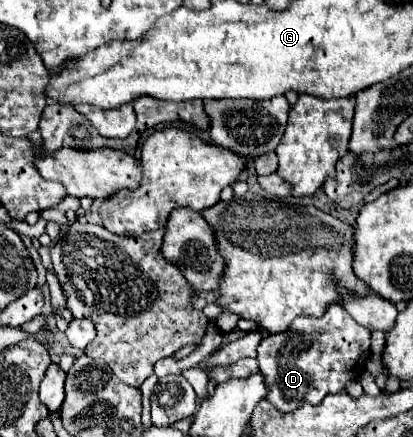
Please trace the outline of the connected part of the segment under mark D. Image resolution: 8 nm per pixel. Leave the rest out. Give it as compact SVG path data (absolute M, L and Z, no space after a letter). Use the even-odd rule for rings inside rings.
M330 304L322 318L312 316L298 316L288 330L264 336L264 340L258 346L258 368L266 378L268 396L266 400L274 404L280 412L292 412L302 402L320 404L324 396L340 392L350 380L358 380L364 372L364 364L370 356L370 330L356 324L356 320L344 310L342 304Z

